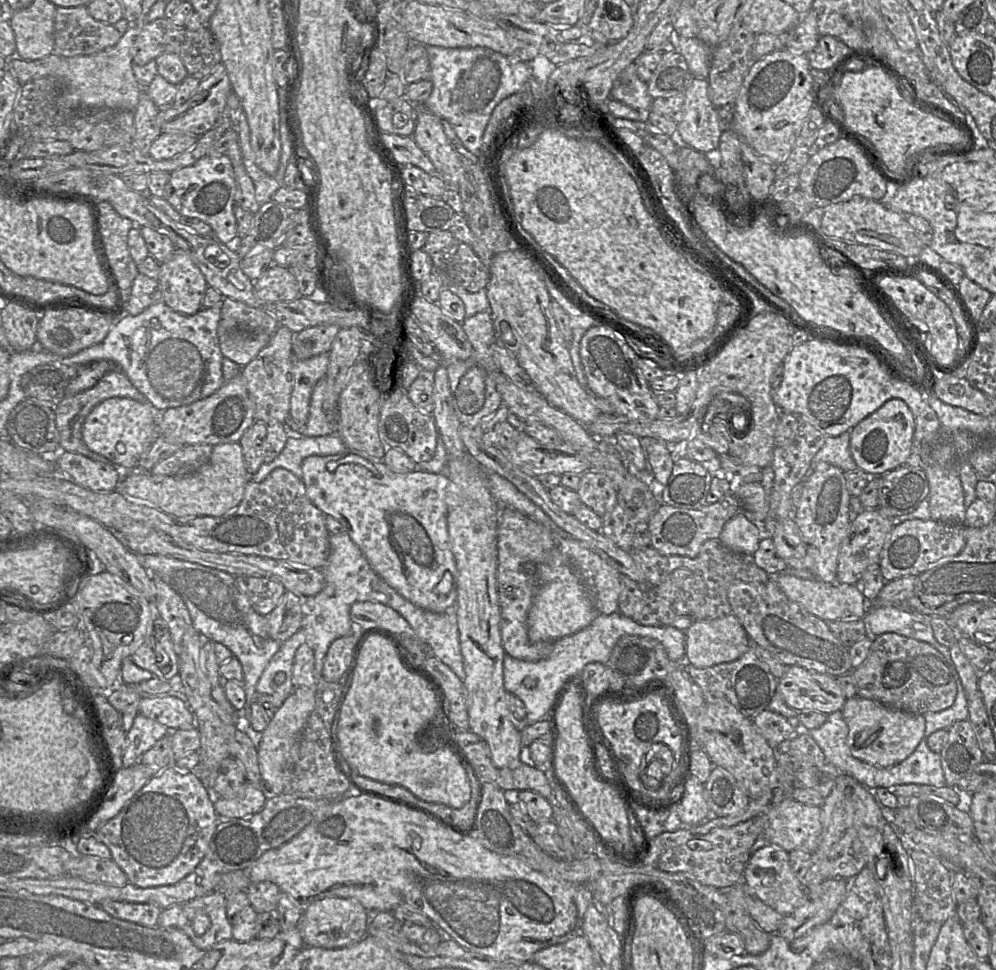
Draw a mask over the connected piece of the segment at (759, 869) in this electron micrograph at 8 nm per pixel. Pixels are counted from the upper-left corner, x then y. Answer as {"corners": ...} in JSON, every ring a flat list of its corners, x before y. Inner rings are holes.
{"corners":[[772,845,751,854,744,871,744,885,752,889,754,896,781,916,791,914,802,899,801,882,791,871,788,853]]}

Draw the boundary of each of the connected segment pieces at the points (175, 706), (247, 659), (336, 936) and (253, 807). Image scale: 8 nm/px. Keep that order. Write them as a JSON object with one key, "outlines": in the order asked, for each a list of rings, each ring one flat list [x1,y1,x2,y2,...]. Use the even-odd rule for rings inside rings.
{"outlines":[[[181,694,142,699,139,713,163,724,170,731,196,728,195,716]],[[145,555,139,557,141,558,143,566,154,576,154,578,162,579,181,597,189,611,193,628,203,639,213,643,220,643,232,652,233,657,242,665,242,682,246,694,246,704,250,705,253,701,257,701,256,685,259,678,270,660,280,650,282,644,270,637,267,617,257,613,253,609,246,596,239,590,237,578,221,570,169,556]],[[324,898,302,910,298,929,308,947,339,949,359,942,368,935,371,913,358,901,349,898]],[[263,782,262,786,246,783,233,798,218,799,214,806,218,816,240,819,258,813,268,798]]]}

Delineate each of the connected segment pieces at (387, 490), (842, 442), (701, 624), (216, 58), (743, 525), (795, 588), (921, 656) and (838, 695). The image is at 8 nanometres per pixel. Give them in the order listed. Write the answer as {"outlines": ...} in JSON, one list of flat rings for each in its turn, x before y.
{"outlines":[[[353,450,329,456,309,456,303,460,301,470,301,479,305,484,308,498,326,516,332,516,345,525,346,532,349,534,352,541,360,548,373,570,385,582,405,599,420,608,434,613,454,612,457,601,458,570,456,560,451,550,448,533,448,513,451,507,456,507,462,502,460,489,457,485,443,473,429,473,426,471,414,471,409,473,394,472,382,461,382,459,373,459,364,452,354,452]],[[845,432,836,437,826,437,824,445,811,461,811,470,820,463,836,466,844,473,858,468,849,446,850,432]],[[733,615,725,617,695,621,687,630,686,653,684,662,696,668,709,668,738,659,753,644,751,643,744,627]],[[192,12,183,27,175,26,169,18,162,17,143,25,131,49,134,66,143,66,164,53,175,53,183,62,188,76,202,80,221,63,220,47,207,28,210,19]],[[738,513,725,523,719,540,736,553,753,555,759,547,761,532,758,525,743,513]],[[779,573,770,577,775,577,779,587,790,600,802,605,808,612,827,623,862,619,868,610,868,601,857,584,826,584,817,579,800,579,789,573]],[[894,633,873,638,867,658,852,670,857,695,902,712,925,715,949,708,955,701,957,685,945,657,926,642]],[[799,666,786,667,776,692,797,712,814,710,827,716,841,711,847,700,836,678]]]}

